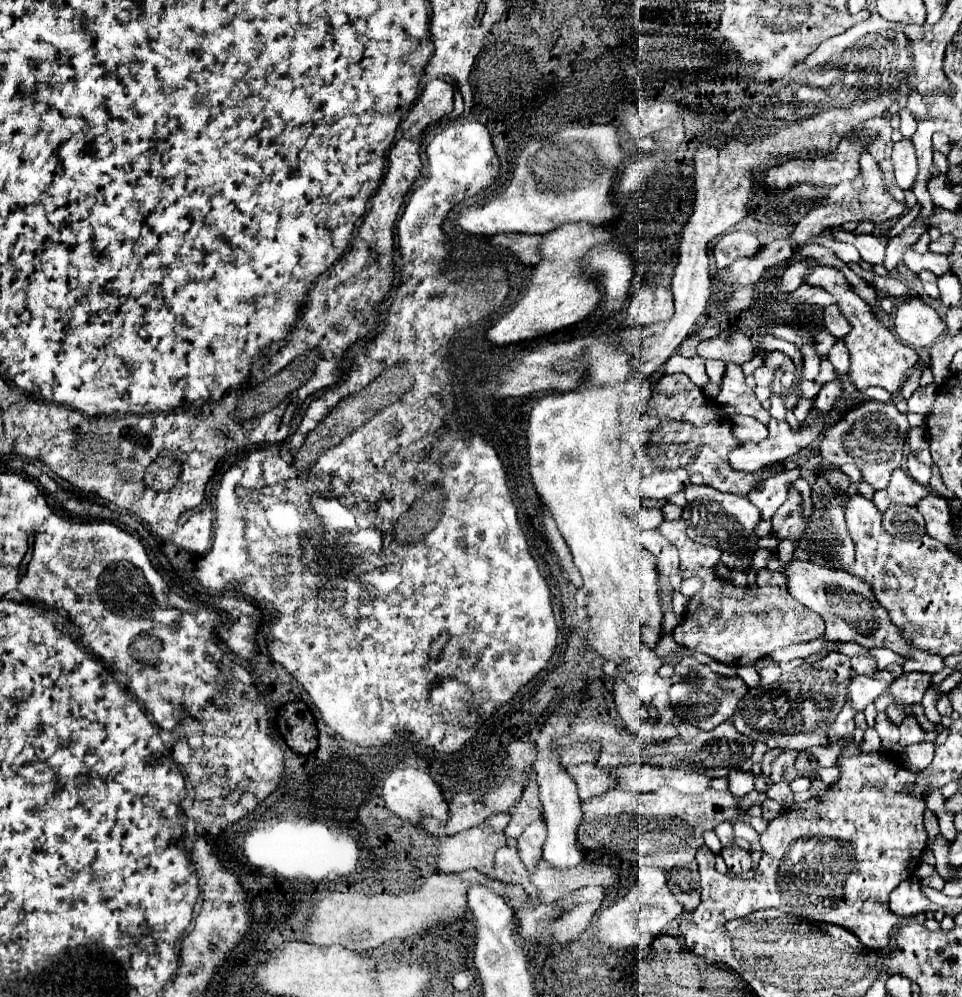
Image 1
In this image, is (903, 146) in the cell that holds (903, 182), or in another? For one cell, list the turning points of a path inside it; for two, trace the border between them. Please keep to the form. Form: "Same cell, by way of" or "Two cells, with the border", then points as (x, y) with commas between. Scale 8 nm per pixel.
Same cell, by way of (900, 164)

